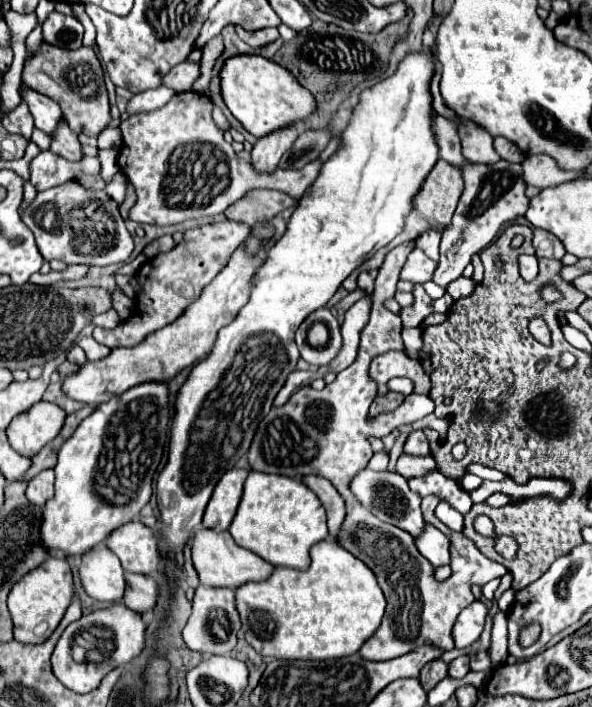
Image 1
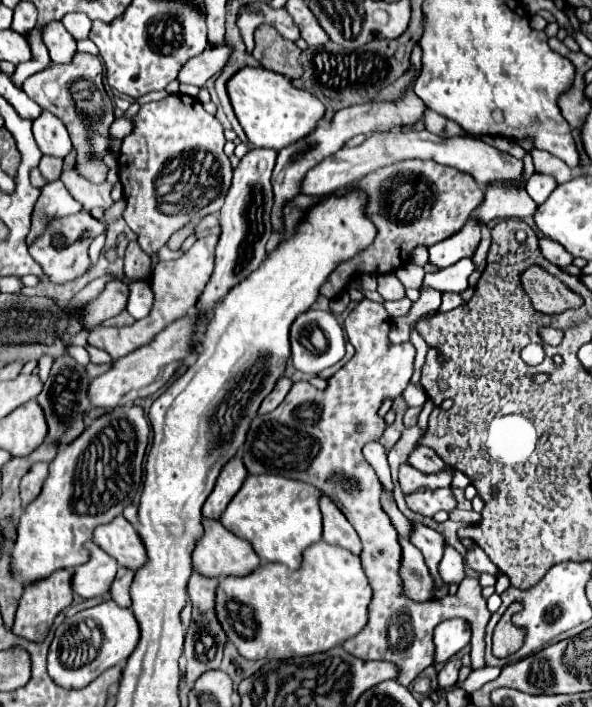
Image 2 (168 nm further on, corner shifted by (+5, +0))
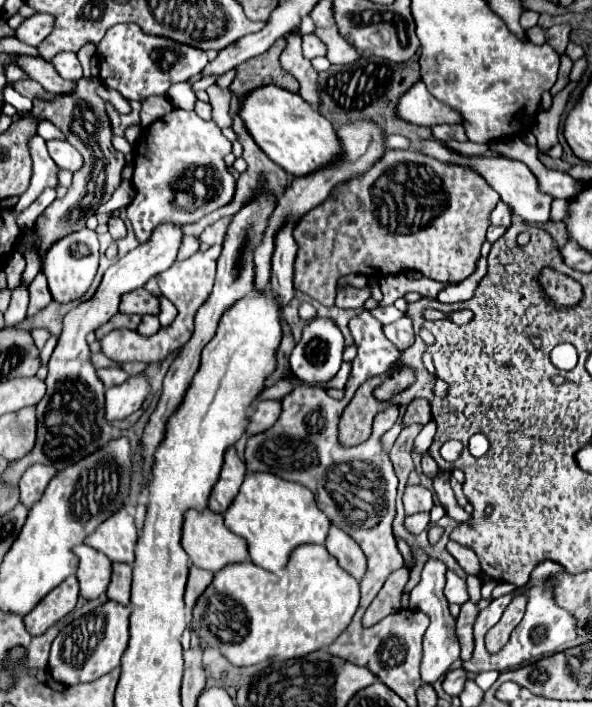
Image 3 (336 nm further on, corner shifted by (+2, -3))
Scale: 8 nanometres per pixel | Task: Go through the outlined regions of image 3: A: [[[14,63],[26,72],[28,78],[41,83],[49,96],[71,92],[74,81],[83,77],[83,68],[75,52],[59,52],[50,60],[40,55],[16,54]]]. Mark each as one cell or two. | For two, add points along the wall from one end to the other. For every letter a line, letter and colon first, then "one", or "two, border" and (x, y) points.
A: two, border (50, 60), (54, 69), (64, 79), (73, 81)

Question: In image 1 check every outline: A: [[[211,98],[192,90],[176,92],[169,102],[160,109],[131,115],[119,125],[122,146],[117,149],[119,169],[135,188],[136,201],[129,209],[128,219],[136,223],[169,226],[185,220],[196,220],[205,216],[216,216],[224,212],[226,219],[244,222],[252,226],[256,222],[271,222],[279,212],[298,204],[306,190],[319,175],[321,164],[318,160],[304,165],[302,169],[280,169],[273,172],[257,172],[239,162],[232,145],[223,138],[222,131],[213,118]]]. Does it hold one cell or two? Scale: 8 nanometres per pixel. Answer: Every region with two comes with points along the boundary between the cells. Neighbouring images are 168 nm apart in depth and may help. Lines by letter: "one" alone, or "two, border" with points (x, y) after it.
A: two, border (297, 200), (281, 190), (252, 188), (223, 211)

